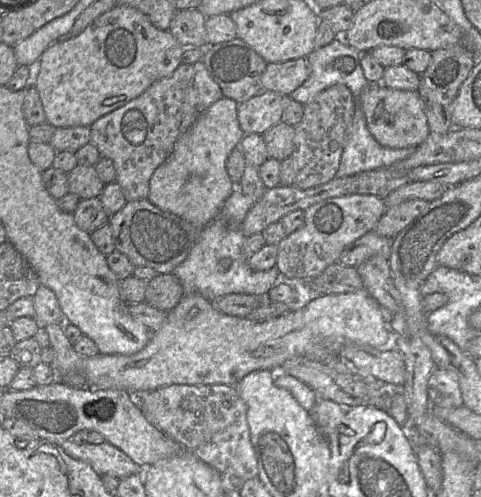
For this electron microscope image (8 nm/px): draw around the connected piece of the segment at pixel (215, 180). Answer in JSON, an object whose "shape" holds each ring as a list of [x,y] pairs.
{"shape":[[[221,97],[179,136],[168,158],[151,176],[147,198],[152,204],[197,227],[215,218],[237,187],[227,173],[226,161],[245,135],[238,122],[238,105],[233,99]]]}

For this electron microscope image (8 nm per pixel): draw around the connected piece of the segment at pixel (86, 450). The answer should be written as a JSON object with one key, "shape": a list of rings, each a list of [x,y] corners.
{"shape":[[[65,440],[61,442],[59,445],[64,450],[64,452],[68,454],[70,457],[88,463],[99,476],[112,475],[121,480],[132,474],[142,473],[143,475],[143,469],[139,465],[134,463],[133,460],[122,450],[113,446],[107,441],[95,445],[89,443],[76,444],[72,440]]]}

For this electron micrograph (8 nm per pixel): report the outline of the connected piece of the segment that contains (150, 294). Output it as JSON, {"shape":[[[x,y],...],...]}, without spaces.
{"shape":[[[174,273],[157,274],[148,282],[144,302],[161,311],[169,312],[183,296],[182,285]]]}

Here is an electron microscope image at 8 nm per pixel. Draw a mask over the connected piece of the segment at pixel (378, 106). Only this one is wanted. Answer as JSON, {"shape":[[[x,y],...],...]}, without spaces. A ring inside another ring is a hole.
{"shape":[[[382,83],[369,84],[361,93],[361,108],[369,132],[383,147],[416,148],[430,134],[424,103],[418,91],[392,89]]]}

